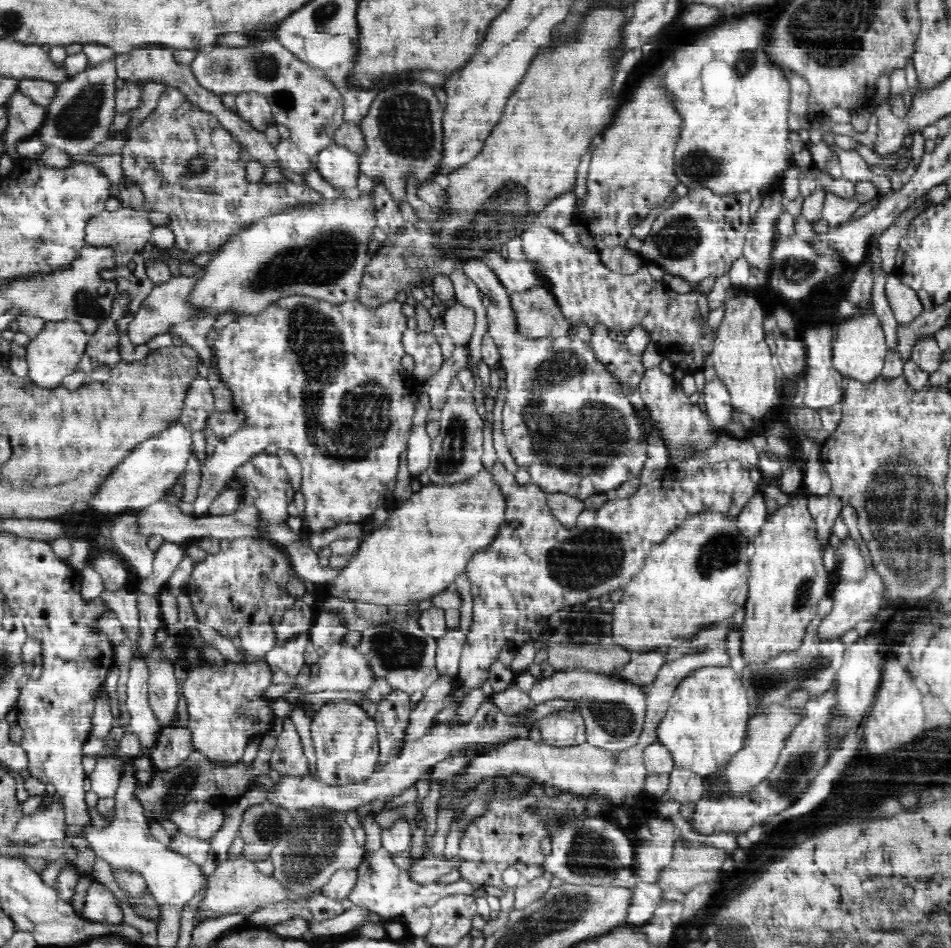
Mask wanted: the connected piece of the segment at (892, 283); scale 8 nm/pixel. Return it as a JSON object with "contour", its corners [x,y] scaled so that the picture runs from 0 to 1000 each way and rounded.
{"contour":[[[936,291],[932,294],[932,311],[934,311],[934,319],[938,322],[945,342],[951,339],[957,341],[973,328],[967,311],[945,293]]]}

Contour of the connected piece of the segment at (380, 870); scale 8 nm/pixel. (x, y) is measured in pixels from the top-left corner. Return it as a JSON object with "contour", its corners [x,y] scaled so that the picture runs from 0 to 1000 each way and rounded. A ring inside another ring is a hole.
{"contour":[[[400,895],[395,901],[391,901],[391,905],[383,906],[374,918],[374,928],[366,943],[364,954],[369,957],[384,959],[387,962],[393,961],[405,970],[428,965],[435,957],[443,954],[452,954],[454,956],[462,947],[470,943],[501,943],[502,937],[510,935],[509,931],[501,931],[498,927],[490,927],[490,925],[472,932],[437,930],[437,928],[431,927],[429,921],[420,918],[414,912],[411,901],[403,895]]]}

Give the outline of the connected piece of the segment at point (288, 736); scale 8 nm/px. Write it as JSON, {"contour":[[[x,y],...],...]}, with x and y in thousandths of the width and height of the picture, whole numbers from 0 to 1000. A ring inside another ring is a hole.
{"contour":[[[308,756],[299,758],[299,768],[291,777],[290,791],[284,802],[284,815],[294,814],[308,820],[325,818],[324,800],[320,796],[318,784]]]}

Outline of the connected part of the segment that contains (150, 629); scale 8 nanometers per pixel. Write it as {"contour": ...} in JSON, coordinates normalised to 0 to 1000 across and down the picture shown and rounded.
{"contour":[[[144,620],[144,641],[146,645],[146,658],[149,662],[152,677],[146,681],[150,688],[155,689],[164,684],[160,671],[162,671],[166,660],[171,656],[169,653],[169,629],[168,627],[157,627],[148,620]]]}

